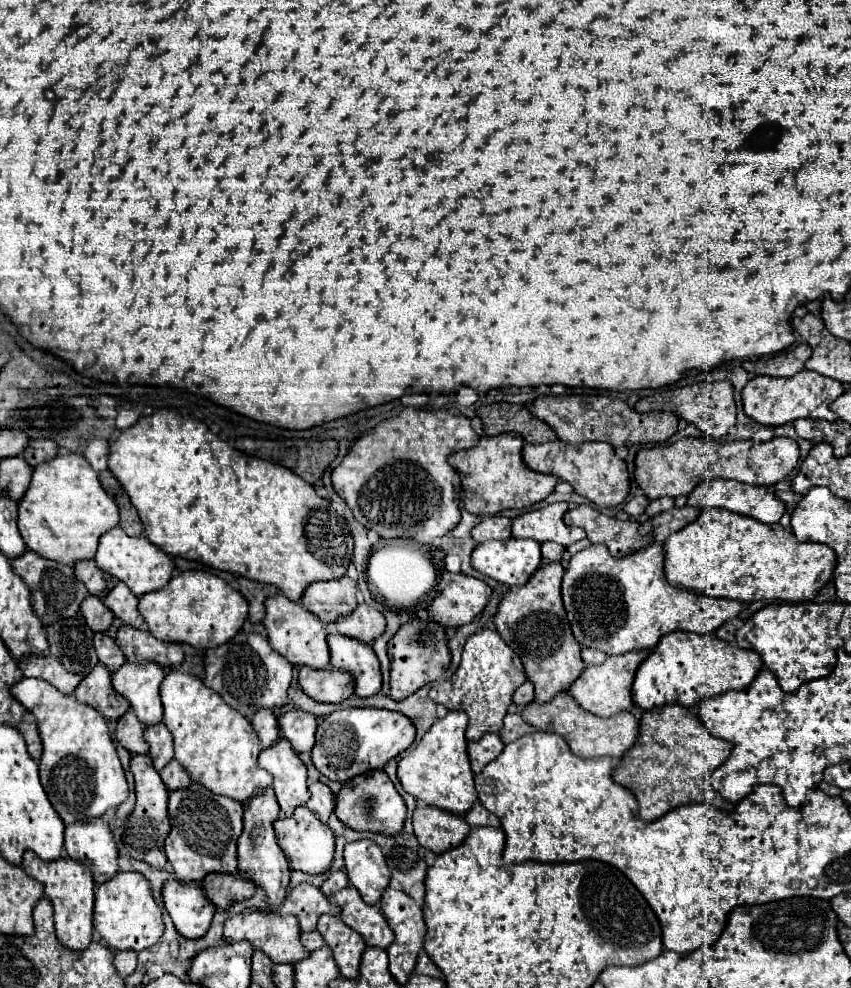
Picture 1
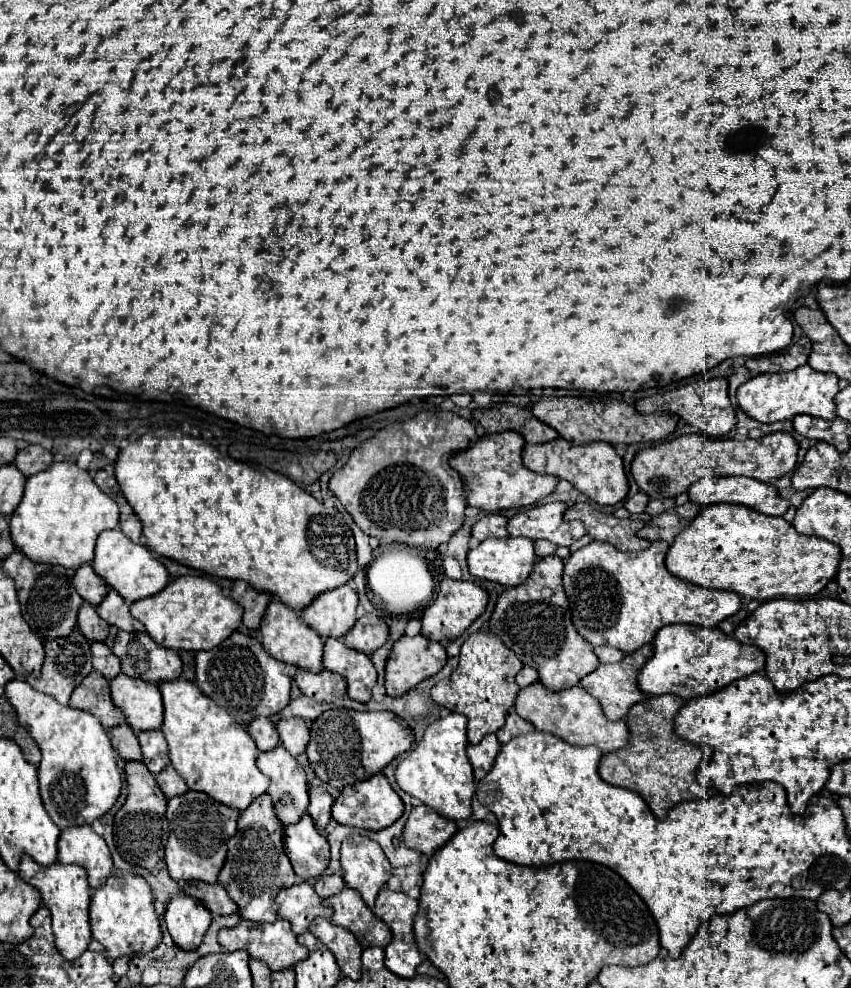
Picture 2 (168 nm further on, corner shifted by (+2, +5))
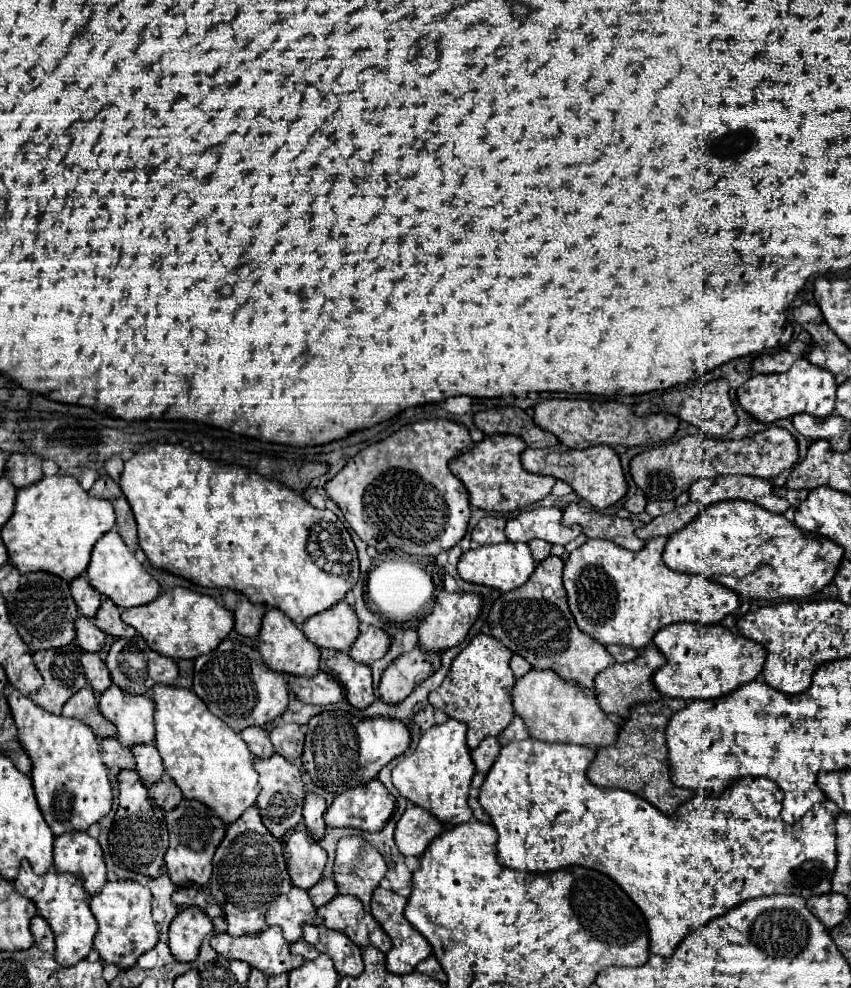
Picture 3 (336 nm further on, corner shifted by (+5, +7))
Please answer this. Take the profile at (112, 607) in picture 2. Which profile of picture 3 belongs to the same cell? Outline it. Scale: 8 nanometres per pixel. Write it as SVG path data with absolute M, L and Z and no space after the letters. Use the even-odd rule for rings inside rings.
M109 599L103 601L93 621L107 635L113 635L113 637L133 637L135 635L135 629L121 621L121 609Z

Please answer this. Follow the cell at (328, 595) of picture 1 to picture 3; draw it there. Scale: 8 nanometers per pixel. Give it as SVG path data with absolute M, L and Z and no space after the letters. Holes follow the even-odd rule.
M341 599L333 609L325 609L323 613L309 617L301 625L301 631L317 647L347 651L359 635L359 619L353 607Z

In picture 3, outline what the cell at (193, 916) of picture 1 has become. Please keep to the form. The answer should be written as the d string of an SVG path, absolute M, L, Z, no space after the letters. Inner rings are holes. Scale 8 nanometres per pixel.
M197 907L181 909L169 925L169 949L177 961L195 961L201 941L213 931L207 913Z

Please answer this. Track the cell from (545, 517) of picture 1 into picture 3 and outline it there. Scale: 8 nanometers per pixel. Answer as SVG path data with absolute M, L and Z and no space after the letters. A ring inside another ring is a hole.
M535 507L507 521L505 535L513 543L527 543L531 539L543 539L547 543L567 545L581 533L579 525L561 525L561 509L557 507Z

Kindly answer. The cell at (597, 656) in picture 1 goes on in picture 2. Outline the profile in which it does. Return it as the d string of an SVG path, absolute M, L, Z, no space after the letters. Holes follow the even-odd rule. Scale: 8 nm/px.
M596 647L594 653L598 655L598 659L600 659L602 663L614 663L614 661L624 659L624 653L618 651L618 649L614 649L614 647Z

